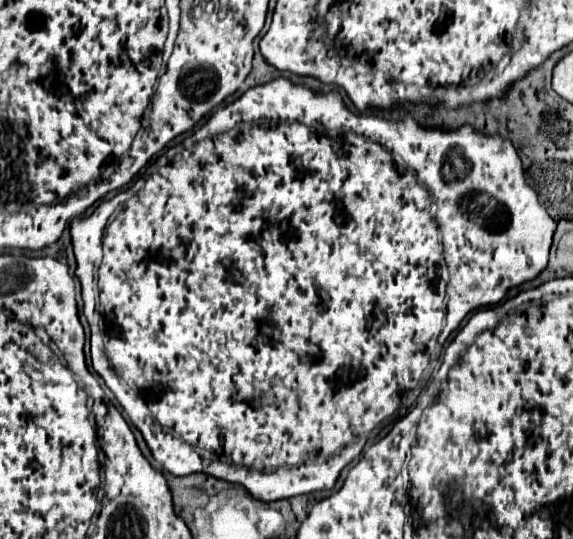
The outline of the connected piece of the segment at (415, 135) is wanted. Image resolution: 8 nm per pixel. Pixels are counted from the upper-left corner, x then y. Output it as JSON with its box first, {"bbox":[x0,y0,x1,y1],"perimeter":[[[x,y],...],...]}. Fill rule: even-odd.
{"bbox":[70,78,556,502],"perimeter":[[[278,78],[254,86],[230,106],[218,108],[210,122],[188,136],[182,144],[168,148],[154,164],[150,164],[146,174],[132,188],[102,202],[90,218],[74,220],[70,234],[78,262],[76,276],[82,284],[83,313],[92,334],[92,368],[102,376],[106,386],[128,412],[132,424],[142,432],[154,460],[174,476],[204,472],[226,482],[242,484],[256,500],[272,502],[316,490],[330,490],[342,468],[360,456],[366,440],[378,432],[380,424],[404,416],[416,402],[422,390],[422,372],[430,362],[436,340],[444,344],[468,312],[498,304],[512,286],[536,278],[546,268],[554,228],[556,222],[550,218],[546,208],[540,206],[536,192],[526,184],[522,162],[510,140],[500,136],[480,136],[470,126],[462,126],[454,132],[424,130],[410,116],[402,122],[382,120],[374,114],[360,116],[344,106],[338,92],[314,94],[306,86],[296,86],[286,78]],[[433,192],[438,196],[438,226],[430,216],[430,195]],[[466,208],[482,208],[482,212],[466,212]],[[442,246],[450,272],[450,282],[446,286],[450,300],[446,306],[444,328],[444,294],[440,292],[438,280]]]}

